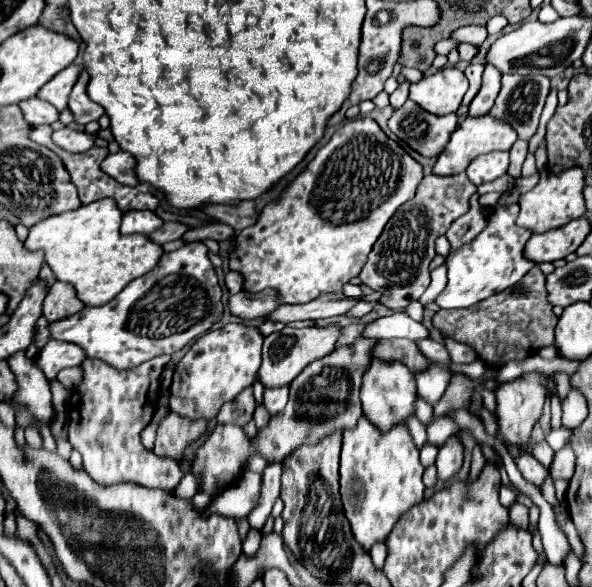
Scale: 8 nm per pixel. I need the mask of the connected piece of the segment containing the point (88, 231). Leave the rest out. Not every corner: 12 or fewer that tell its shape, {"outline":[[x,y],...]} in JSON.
{"outline":[[104,198],[30,226],[56,280],[104,306],[162,246]]}

